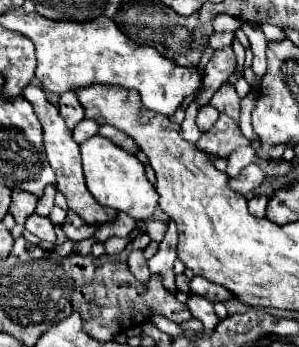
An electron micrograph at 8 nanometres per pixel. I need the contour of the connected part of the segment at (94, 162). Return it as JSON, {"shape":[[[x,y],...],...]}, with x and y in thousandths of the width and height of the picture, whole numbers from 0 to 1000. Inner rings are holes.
{"shape":[[[314,392],[281,415],[268,415],[268,438],[274,438],[281,501],[288,501],[288,536],[328,588],[381,599],[395,611],[421,611],[455,634],[508,628],[528,588],[528,559],[522,542],[488,513],[482,473],[448,444],[408,432],[375,403],[341,392]]]}

